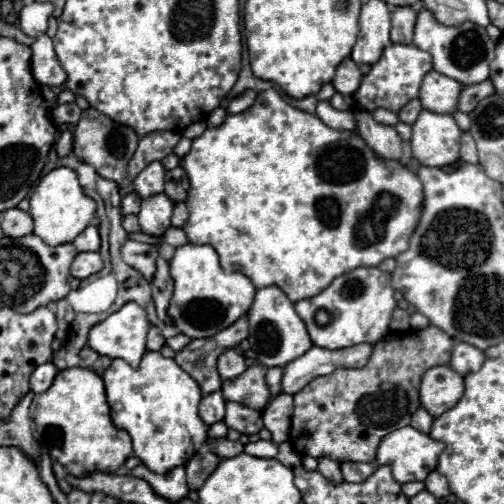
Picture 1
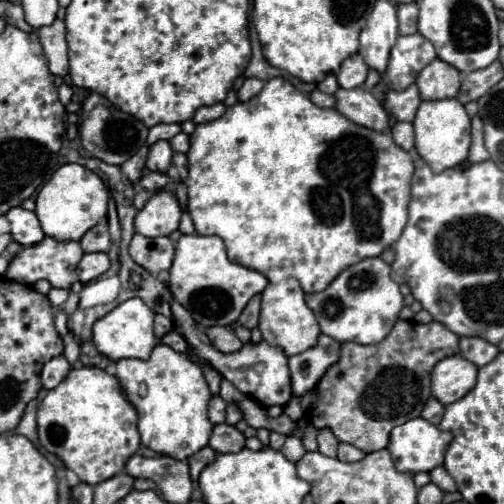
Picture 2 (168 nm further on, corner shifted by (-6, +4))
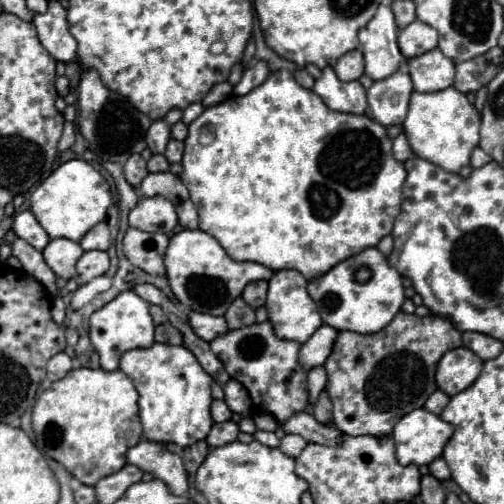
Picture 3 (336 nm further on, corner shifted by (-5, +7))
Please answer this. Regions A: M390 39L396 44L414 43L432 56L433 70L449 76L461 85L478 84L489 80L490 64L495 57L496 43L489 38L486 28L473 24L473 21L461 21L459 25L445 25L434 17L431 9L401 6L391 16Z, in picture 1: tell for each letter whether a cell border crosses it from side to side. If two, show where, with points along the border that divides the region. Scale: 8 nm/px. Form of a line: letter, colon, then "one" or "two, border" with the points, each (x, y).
A: two, border (418, 8), (414, 17), (413, 42)

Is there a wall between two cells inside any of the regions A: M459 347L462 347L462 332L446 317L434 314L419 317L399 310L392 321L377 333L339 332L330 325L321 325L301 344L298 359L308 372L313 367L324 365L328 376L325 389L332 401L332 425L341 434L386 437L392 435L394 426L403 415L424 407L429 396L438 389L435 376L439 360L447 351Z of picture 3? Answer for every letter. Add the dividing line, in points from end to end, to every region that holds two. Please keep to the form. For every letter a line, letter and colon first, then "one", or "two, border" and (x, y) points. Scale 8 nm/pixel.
A: two, border (339, 332), (332, 348), (324, 364)

